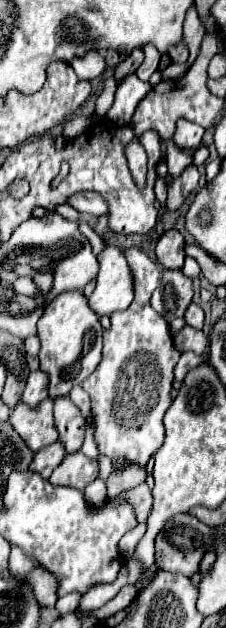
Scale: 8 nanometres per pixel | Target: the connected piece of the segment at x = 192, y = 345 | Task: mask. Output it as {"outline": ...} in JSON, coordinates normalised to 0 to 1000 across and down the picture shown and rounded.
{"outline":[[[810,519],[792,529],[765,532],[765,545],[774,545],[774,554],[792,561],[863,561],[863,564],[898,564],[916,557],[916,535],[889,529],[889,525],[863,525],[845,519]]]}

